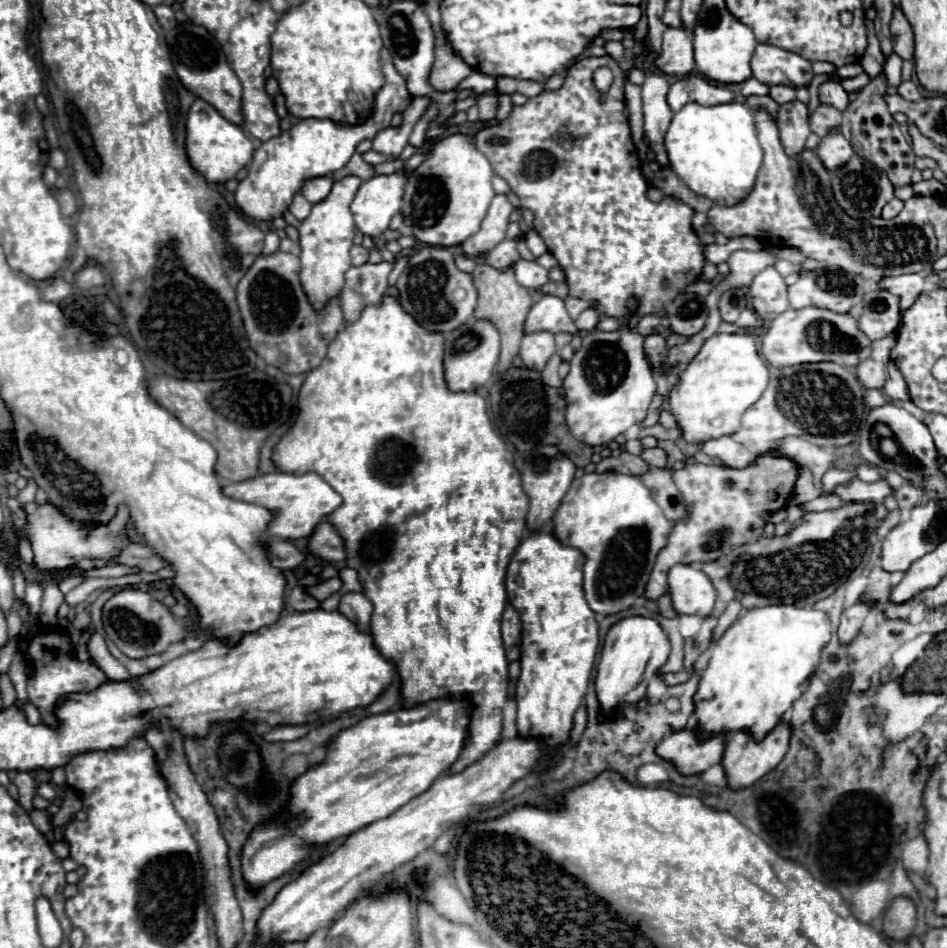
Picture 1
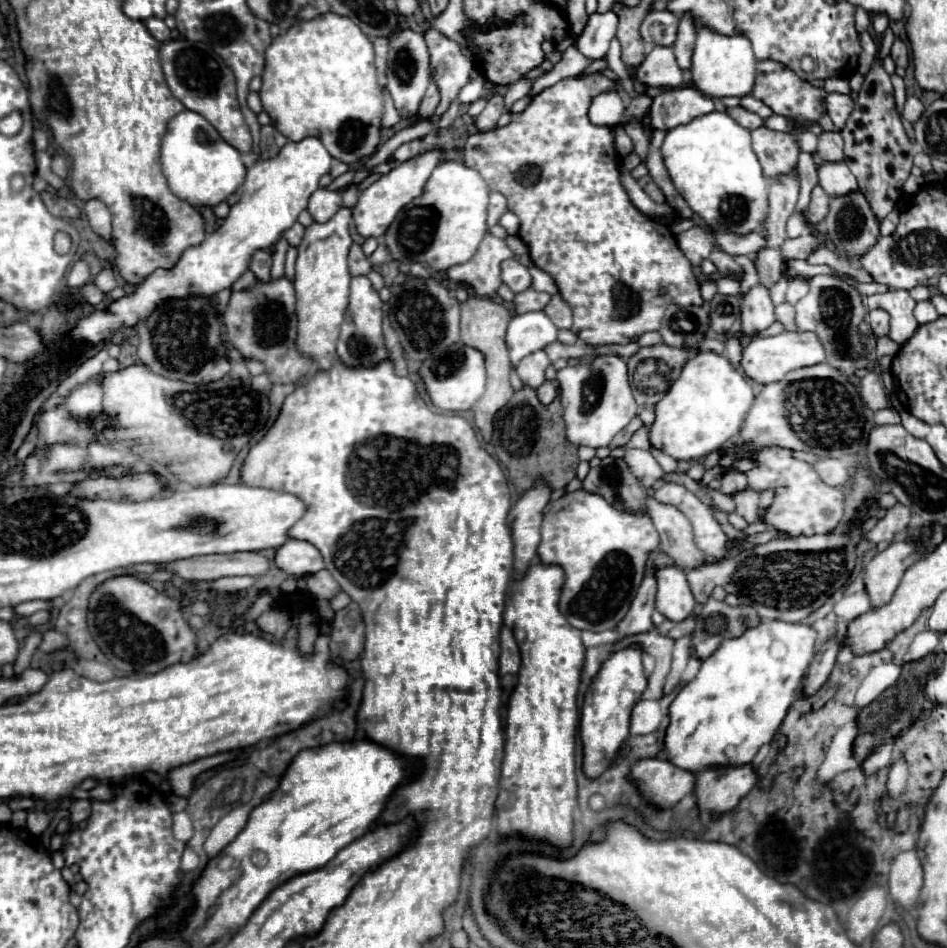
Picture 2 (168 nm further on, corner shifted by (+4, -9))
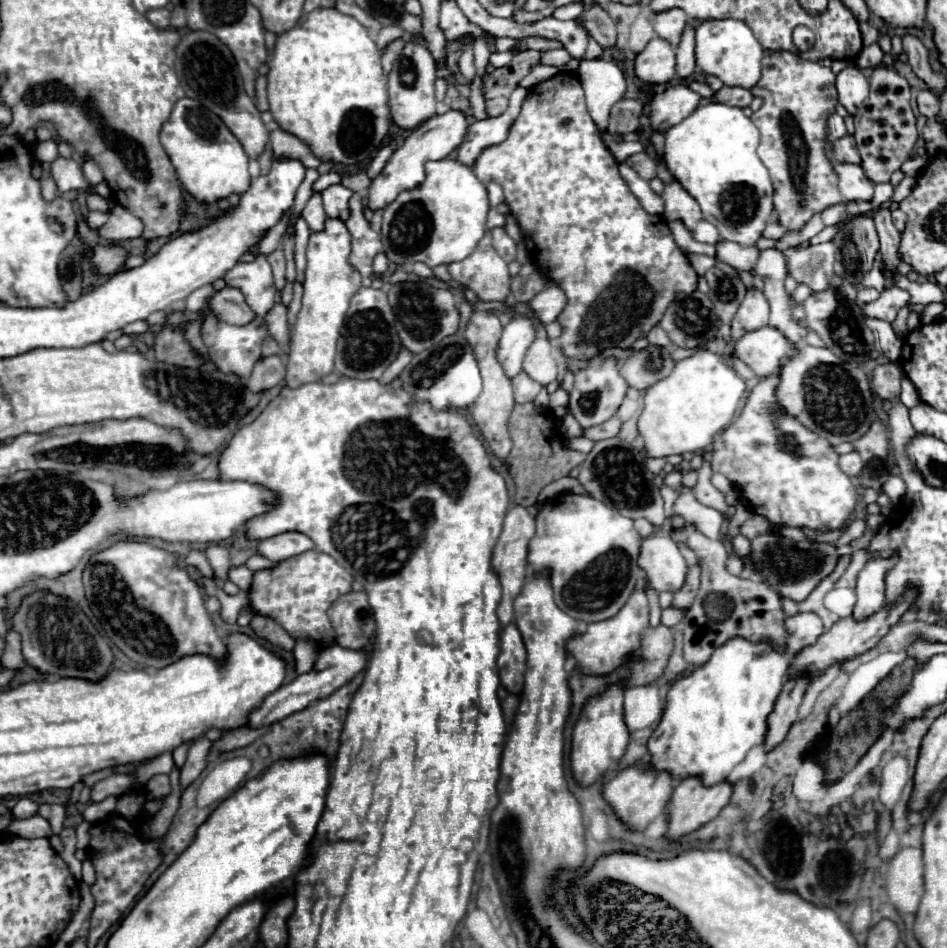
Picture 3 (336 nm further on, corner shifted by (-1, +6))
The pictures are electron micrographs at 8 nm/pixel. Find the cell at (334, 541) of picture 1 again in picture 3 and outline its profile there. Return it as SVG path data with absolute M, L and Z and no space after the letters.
M284 532L260 542L258 552L270 560L288 560L306 550L314 550L316 544L302 532Z

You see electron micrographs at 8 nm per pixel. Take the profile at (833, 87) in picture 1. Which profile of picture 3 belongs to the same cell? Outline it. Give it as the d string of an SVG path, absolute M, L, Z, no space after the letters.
M850 64L836 76L836 90L838 102L854 116L858 106L868 96L868 80L856 64Z

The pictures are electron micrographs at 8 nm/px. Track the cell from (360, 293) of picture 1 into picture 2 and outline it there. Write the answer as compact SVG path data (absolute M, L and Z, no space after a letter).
M367 277L351 279L351 297L345 321L341 323L341 333L337 339L337 359L347 363L347 367L377 367L383 359L389 357L383 337L383 303L379 293L371 287Z

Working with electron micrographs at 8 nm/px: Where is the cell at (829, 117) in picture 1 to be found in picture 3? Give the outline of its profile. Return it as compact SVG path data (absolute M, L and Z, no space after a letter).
M850 134L838 138L832 142L832 150L834 150L834 160L840 162L840 160L852 160L856 164L860 164L860 156L856 152L856 144L854 144L854 138Z

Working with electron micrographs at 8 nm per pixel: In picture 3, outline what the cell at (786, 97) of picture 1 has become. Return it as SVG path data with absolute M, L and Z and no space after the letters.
M724 86L722 90L718 90L712 96L712 100L718 100L718 102L724 102L724 104L732 104L732 106L744 108L744 106L748 106L754 100L754 96L746 88L740 88L740 86L732 86L732 88L730 86Z

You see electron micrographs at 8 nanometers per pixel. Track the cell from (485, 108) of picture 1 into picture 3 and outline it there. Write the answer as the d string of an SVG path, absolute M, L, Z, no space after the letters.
M536 50L518 52L514 54L514 60L508 66L496 68L494 72L484 76L484 98L486 98L488 116L500 116L500 112L508 108L508 98L512 90L538 64L538 60L540 52Z

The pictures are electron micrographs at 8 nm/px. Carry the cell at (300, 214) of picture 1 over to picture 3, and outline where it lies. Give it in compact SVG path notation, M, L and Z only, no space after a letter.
M314 194L314 196L308 200L308 204L306 204L304 212L302 212L302 218L308 222L310 230L314 230L314 232L318 232L320 228L324 228L326 212L324 212L324 208L322 208L322 198L320 198L320 194Z

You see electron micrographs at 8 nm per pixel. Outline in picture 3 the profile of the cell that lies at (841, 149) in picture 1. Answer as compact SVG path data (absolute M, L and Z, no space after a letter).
M836 162L834 172L838 176L838 188L844 200L870 200L874 194L874 184L864 176L858 164Z

